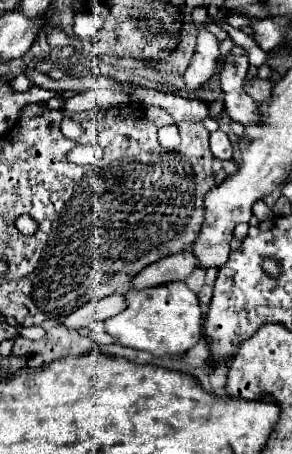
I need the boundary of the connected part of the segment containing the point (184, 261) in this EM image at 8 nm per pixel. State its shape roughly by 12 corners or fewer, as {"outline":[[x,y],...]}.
{"outline":[[190,251],[168,255],[134,275],[132,289],[184,281],[196,267]]}

